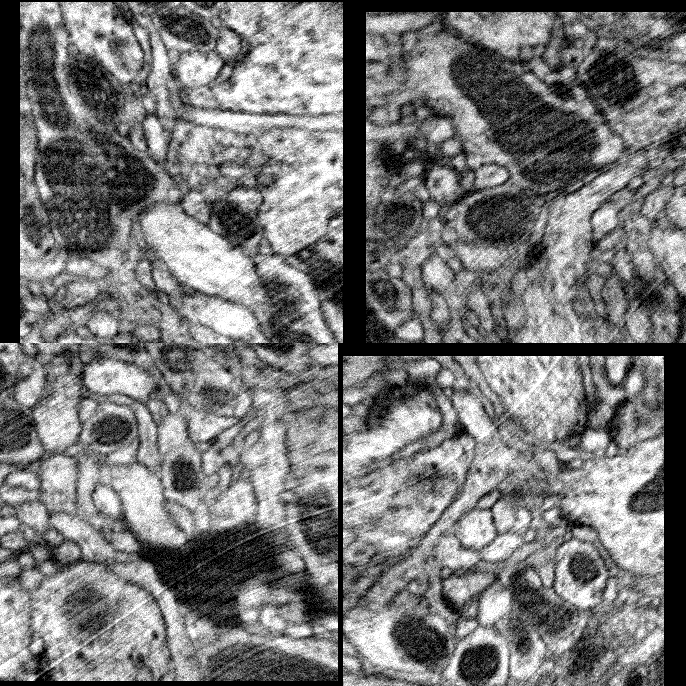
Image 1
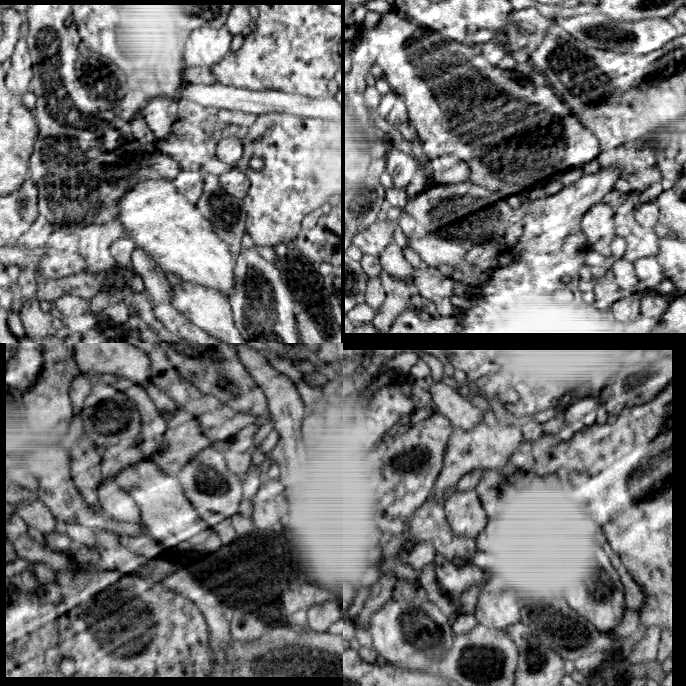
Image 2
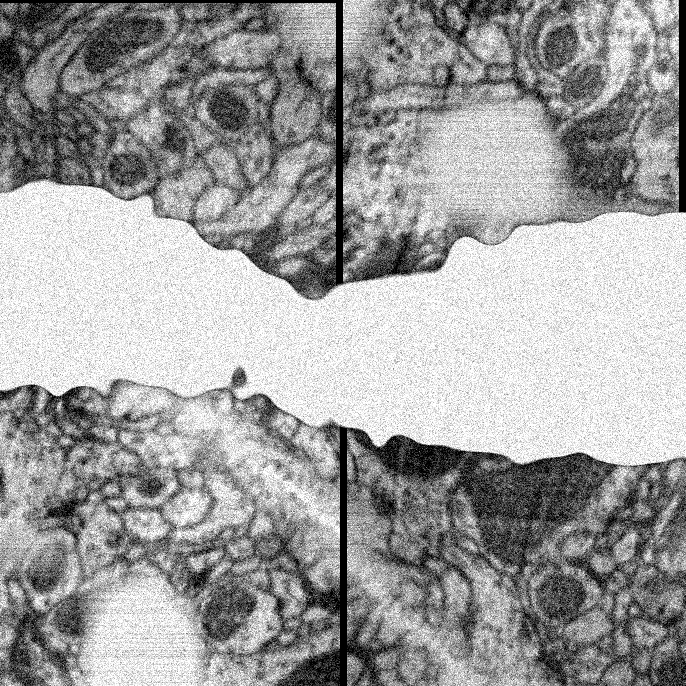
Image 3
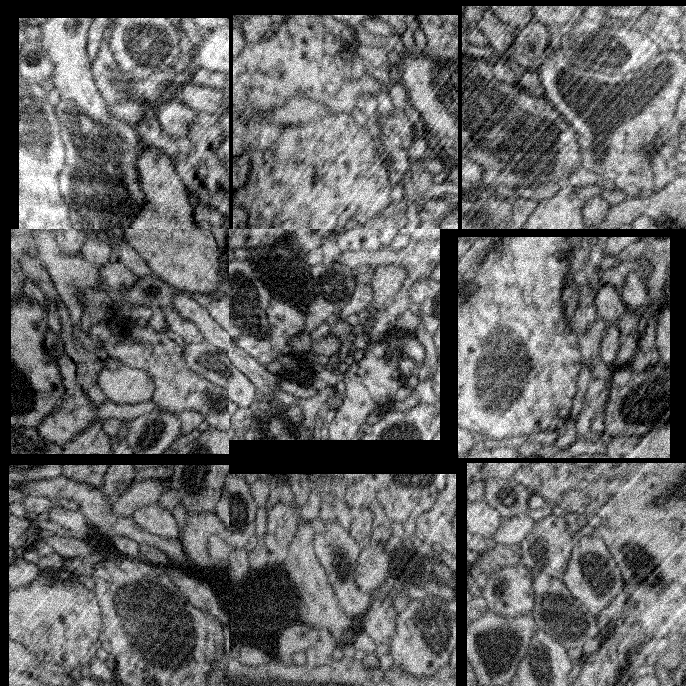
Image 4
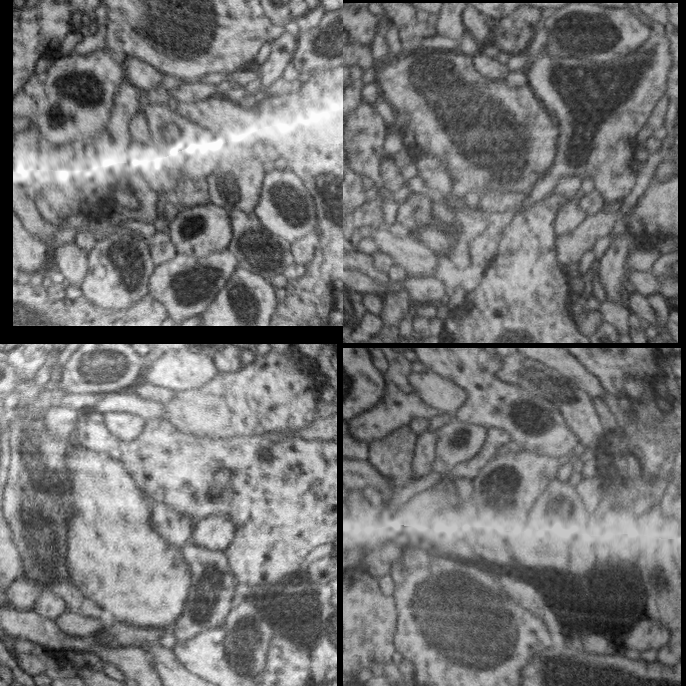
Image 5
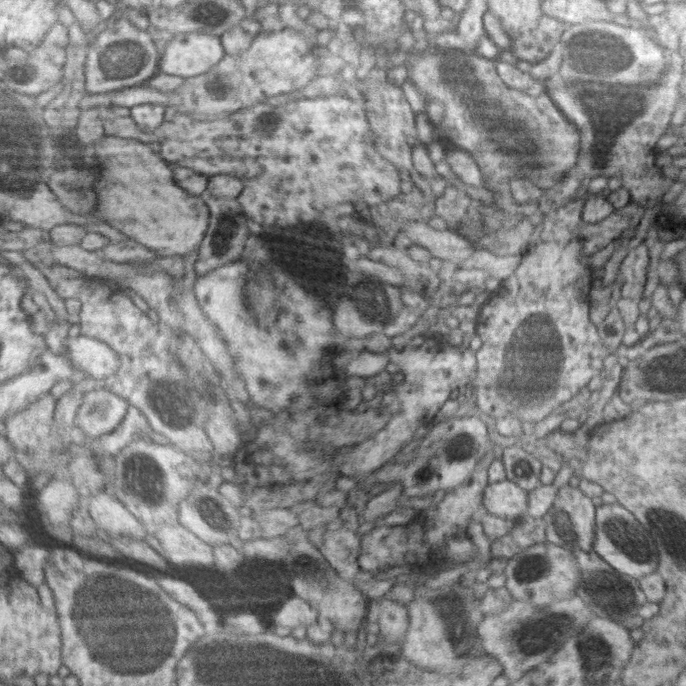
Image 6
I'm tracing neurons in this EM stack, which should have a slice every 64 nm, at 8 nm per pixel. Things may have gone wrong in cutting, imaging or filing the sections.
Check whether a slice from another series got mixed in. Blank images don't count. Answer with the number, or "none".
none

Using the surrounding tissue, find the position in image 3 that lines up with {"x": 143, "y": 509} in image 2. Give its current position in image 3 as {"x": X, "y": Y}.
{"x": 195, "y": 203}

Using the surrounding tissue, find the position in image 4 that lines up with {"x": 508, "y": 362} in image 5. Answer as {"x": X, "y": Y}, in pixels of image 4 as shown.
{"x": 197, "y": 352}

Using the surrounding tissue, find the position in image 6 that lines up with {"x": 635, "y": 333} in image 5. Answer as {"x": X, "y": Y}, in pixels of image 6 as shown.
{"x": 640, "y": 320}

